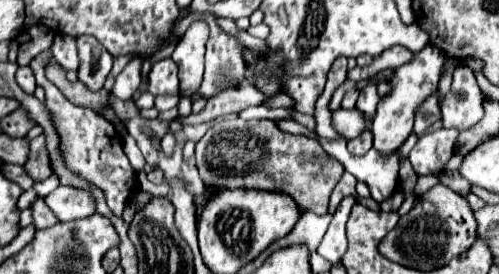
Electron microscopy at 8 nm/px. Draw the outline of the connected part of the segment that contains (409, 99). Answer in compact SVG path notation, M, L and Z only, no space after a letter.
M429 43L423 50L415 54L415 58L411 62L407 62L395 70L393 78L389 80L391 94L387 94L387 96L383 96L383 100L379 100L375 118L371 122L371 132L375 138L373 146L381 154L395 152L403 142L393 142L393 140L405 140L411 134L415 112L419 110L419 104L423 104L423 100L427 100L431 94L437 92L437 84L439 84L439 76L441 76L443 66L443 53Z

